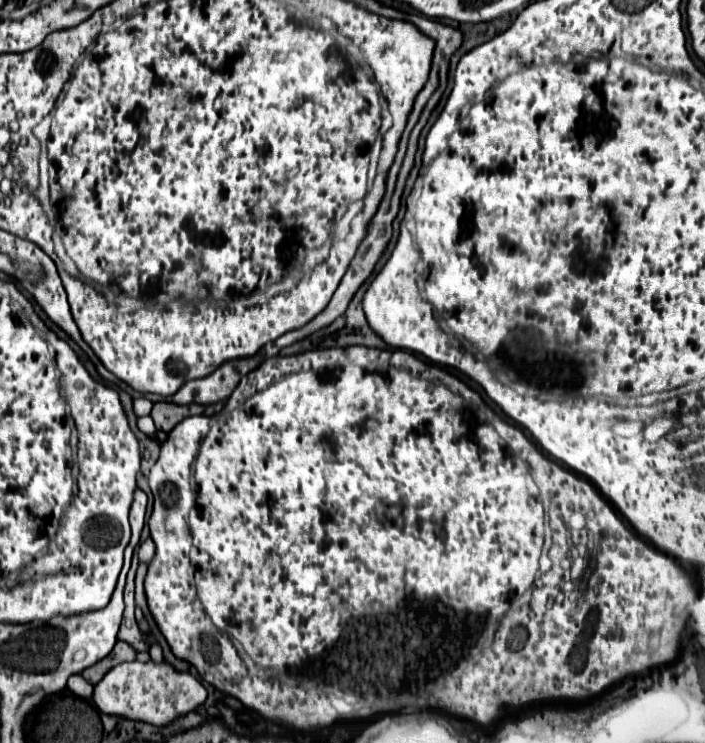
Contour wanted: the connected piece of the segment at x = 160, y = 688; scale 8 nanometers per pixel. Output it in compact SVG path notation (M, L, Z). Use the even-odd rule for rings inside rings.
M122 663L108 671L104 679L94 687L92 695L96 707L106 715L118 715L124 719L144 721L156 727L166 727L178 717L196 711L206 701L206 689L198 679L188 673L178 673L168 663Z

